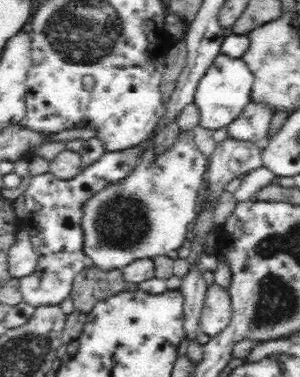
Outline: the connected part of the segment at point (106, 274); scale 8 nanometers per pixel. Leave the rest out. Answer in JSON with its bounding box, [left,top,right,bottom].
[70,260,129,312]

